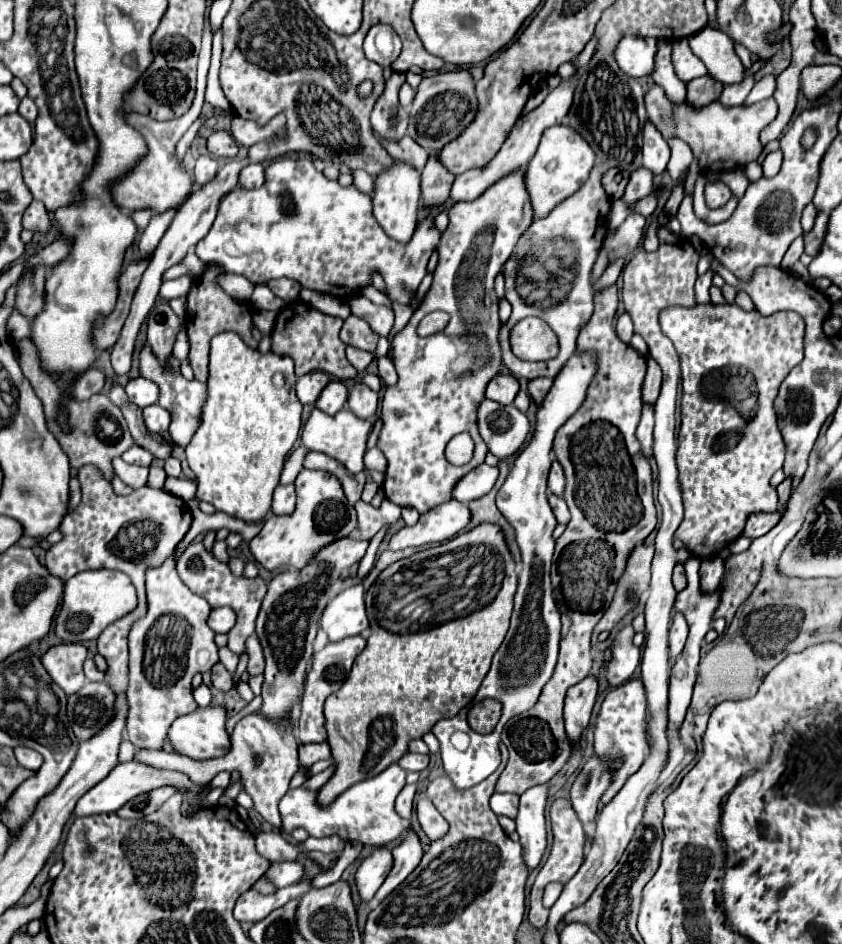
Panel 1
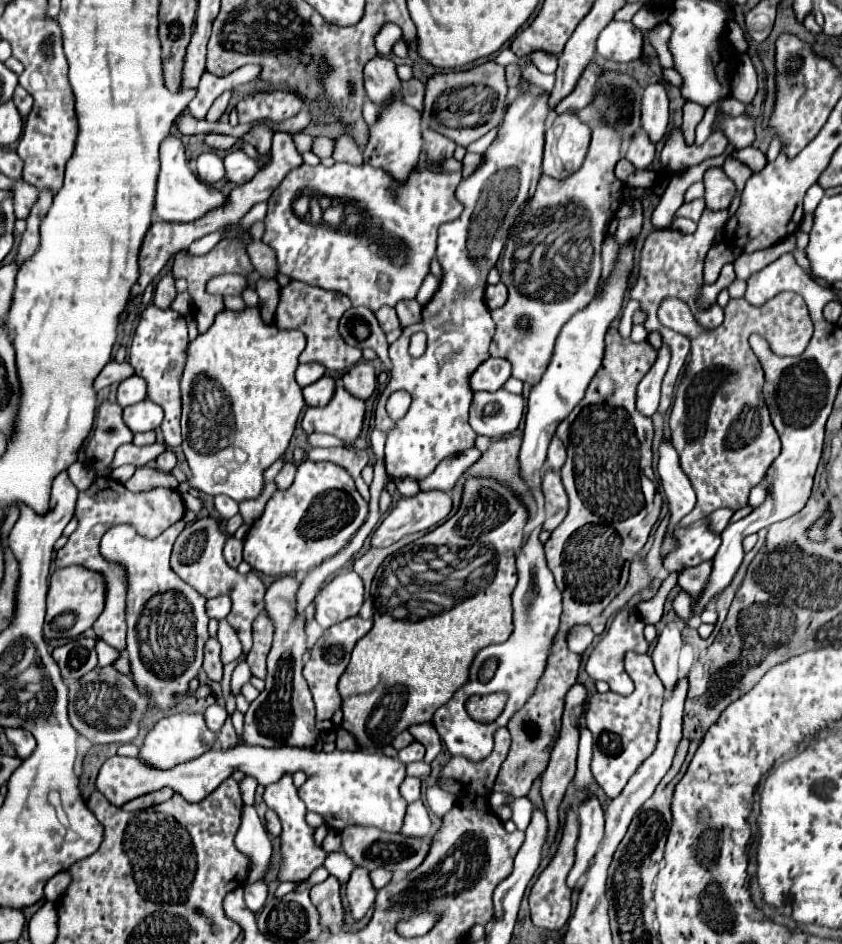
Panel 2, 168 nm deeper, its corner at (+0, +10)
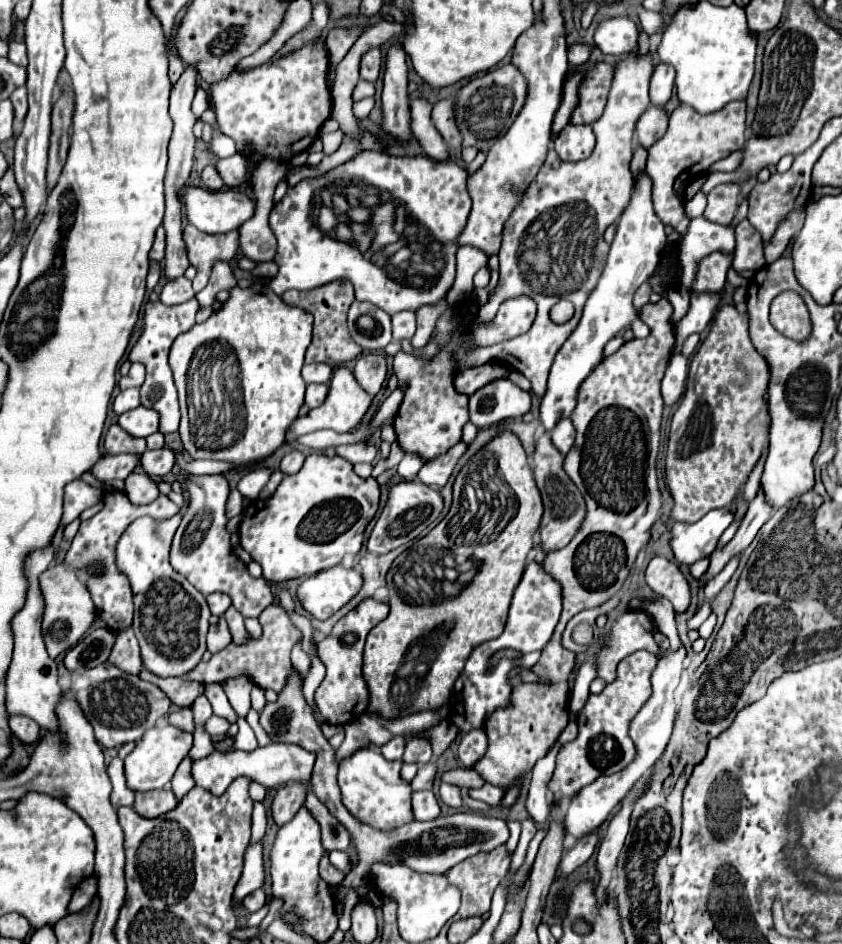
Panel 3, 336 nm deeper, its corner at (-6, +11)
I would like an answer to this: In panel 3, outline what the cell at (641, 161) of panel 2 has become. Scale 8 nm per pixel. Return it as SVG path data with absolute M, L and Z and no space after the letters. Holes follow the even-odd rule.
M648 106L646 112L640 116L640 120L636 124L638 144L644 146L644 148L650 148L656 140L660 140L664 136L666 126L668 126L668 112L666 112L666 108Z

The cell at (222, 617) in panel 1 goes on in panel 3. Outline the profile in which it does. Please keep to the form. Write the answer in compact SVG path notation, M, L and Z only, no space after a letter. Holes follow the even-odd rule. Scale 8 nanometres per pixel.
M220 592L208 594L206 600L208 600L208 606L210 606L210 612L216 614L216 616L222 616L222 614L228 610L228 606L232 604L230 598L228 598L226 594L220 594Z

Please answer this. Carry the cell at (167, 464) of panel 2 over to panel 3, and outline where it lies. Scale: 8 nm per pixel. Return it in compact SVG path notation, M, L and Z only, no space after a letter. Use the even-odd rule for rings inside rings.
M160 448L160 450L146 450L140 456L140 466L150 478L162 478L168 472L172 472L174 466L174 452L170 448Z

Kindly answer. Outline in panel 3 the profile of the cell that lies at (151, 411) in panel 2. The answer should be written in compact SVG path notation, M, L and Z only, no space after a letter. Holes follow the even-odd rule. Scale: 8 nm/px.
M138 406L130 412L124 412L120 418L118 418L118 424L122 426L122 430L126 430L128 434L132 436L150 436L154 432L158 432L158 414L150 408L144 408L144 406Z

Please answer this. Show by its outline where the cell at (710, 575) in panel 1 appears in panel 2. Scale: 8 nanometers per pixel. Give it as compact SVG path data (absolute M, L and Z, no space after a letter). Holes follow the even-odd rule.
M696 523L686 529L676 529L676 537L680 545L664 561L664 569L669 572L700 565L702 561L712 559L720 547L720 537L714 535L706 527L706 523Z

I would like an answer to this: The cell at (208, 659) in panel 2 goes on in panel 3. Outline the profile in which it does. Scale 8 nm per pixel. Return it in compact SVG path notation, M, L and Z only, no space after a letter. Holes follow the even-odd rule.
M222 616L218 620L218 624L210 626L208 630L208 650L214 654L214 652L220 652L224 650L228 644L232 642L232 636L230 636L230 630L226 626L226 618Z

